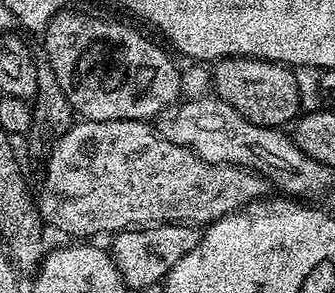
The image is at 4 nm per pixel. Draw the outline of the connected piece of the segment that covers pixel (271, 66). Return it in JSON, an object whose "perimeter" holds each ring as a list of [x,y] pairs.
{"perimeter":[[[221,58],[213,65],[212,73],[215,95],[251,123],[260,127],[282,128],[289,121],[289,124],[295,121],[301,113],[296,73],[283,63],[260,58]]]}

